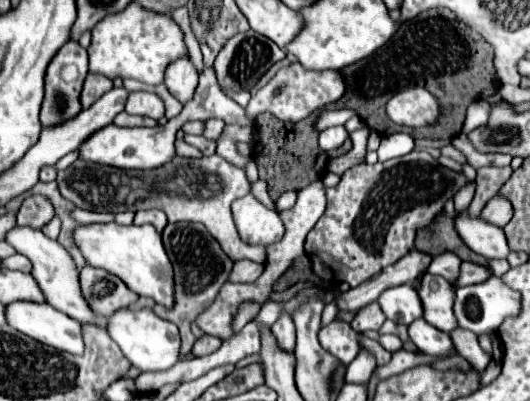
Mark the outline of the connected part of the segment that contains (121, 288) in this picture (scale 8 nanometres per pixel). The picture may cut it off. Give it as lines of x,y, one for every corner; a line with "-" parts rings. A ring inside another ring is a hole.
84,266
80,270
80,286
90,306
104,316
112,316
114,310
126,308
138,300
138,294
134,294
118,276
94,266

